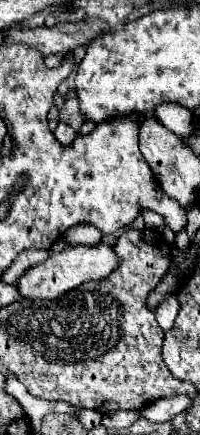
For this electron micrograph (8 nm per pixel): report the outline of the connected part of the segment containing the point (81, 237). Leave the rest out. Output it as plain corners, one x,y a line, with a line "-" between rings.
74,226
62,236
62,240
68,246
96,246
102,240
102,232
92,226

